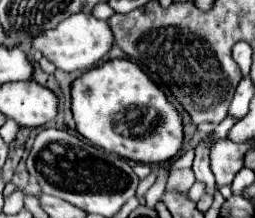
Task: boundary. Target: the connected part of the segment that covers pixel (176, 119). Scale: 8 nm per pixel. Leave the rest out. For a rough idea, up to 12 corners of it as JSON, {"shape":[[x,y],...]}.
{"shape":[[136,63],[74,81],[88,141],[138,163],[182,149],[182,113]]}

